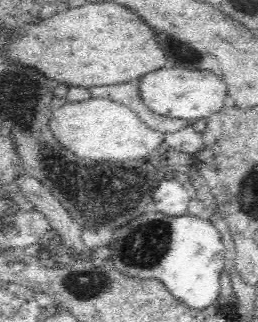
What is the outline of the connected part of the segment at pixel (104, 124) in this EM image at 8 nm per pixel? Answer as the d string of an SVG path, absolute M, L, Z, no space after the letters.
M91 97L78 102L66 102L50 115L50 128L54 136L62 143L66 151L72 151L79 159L95 161L127 161L140 158L147 159L154 149L163 143L164 133L149 127L130 107L117 103L106 97Z

